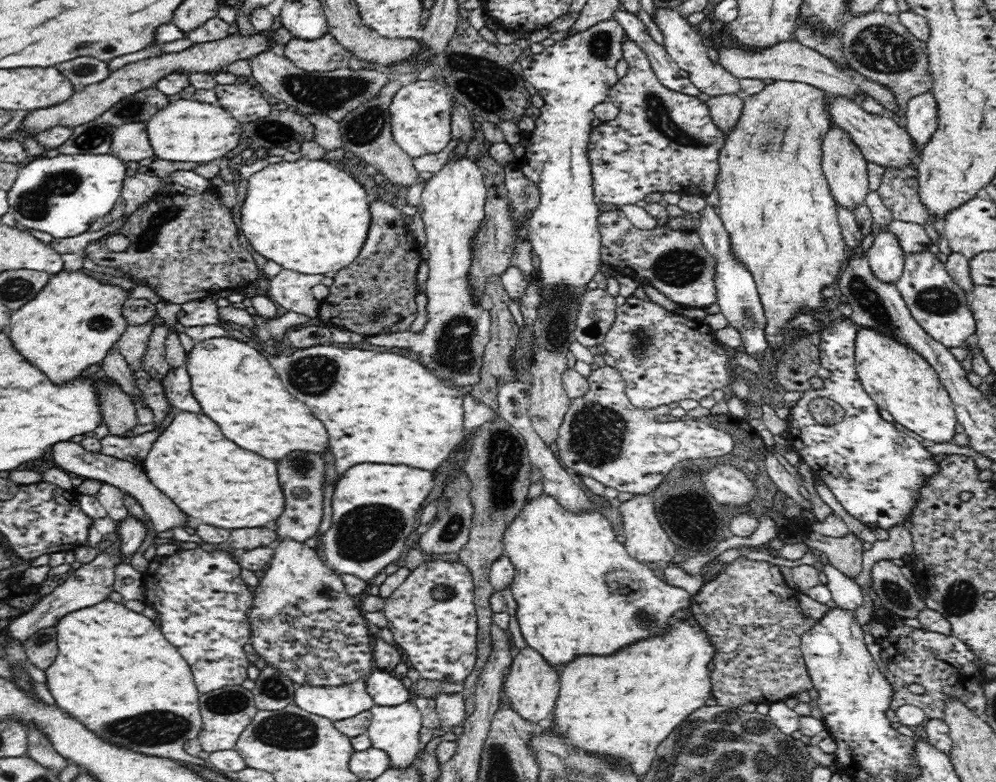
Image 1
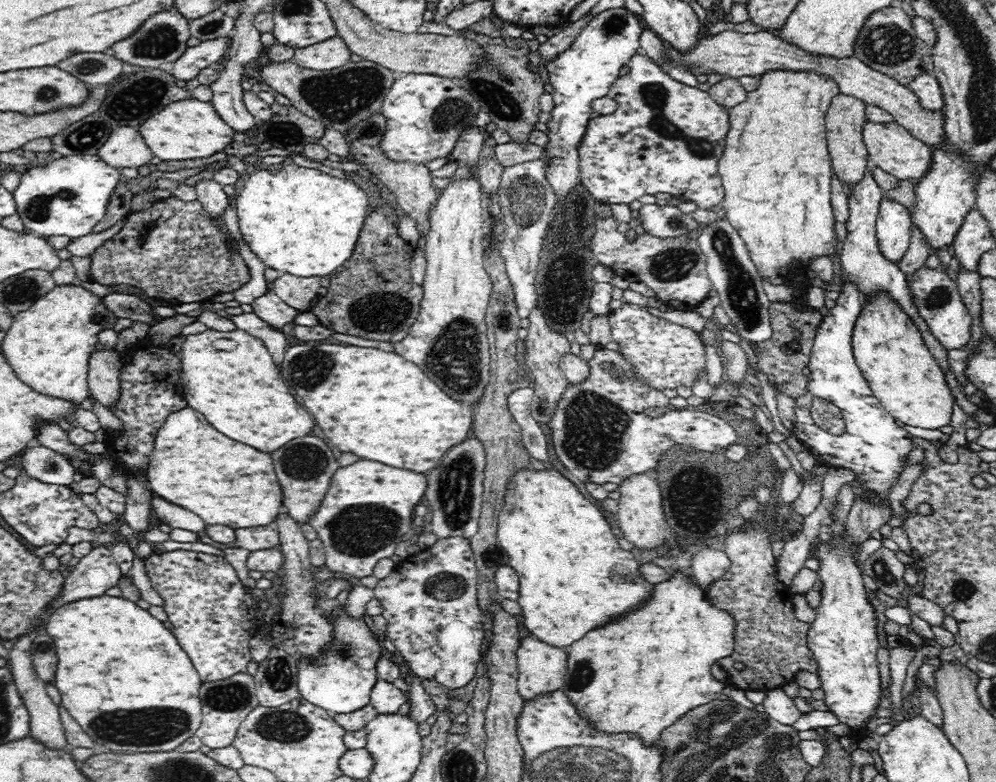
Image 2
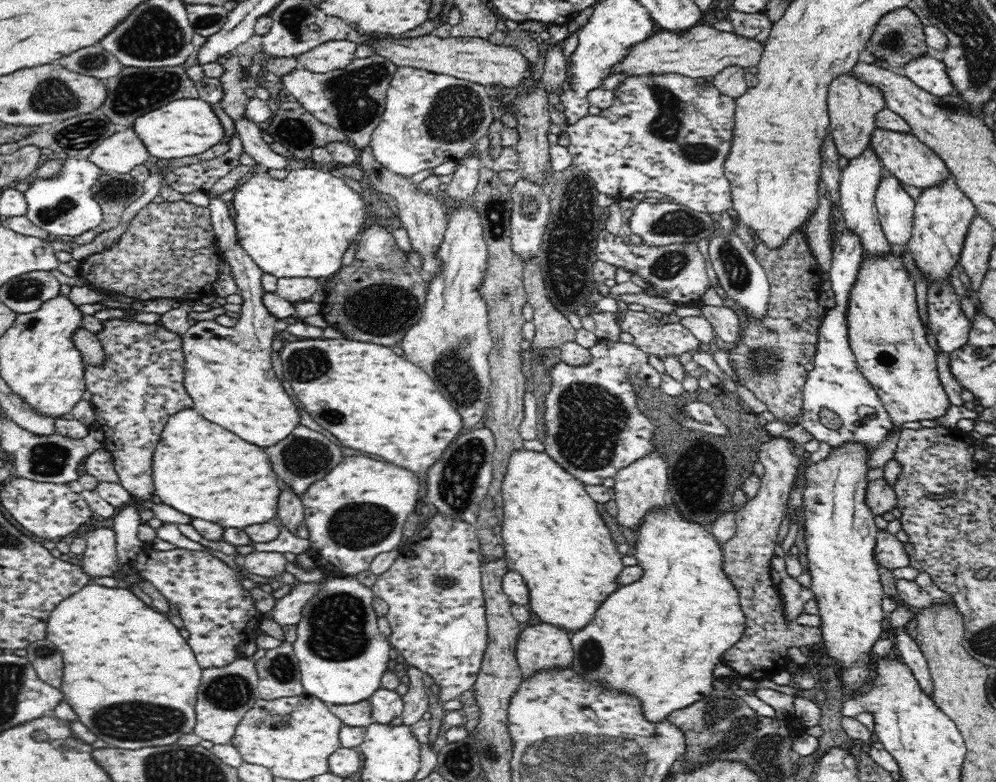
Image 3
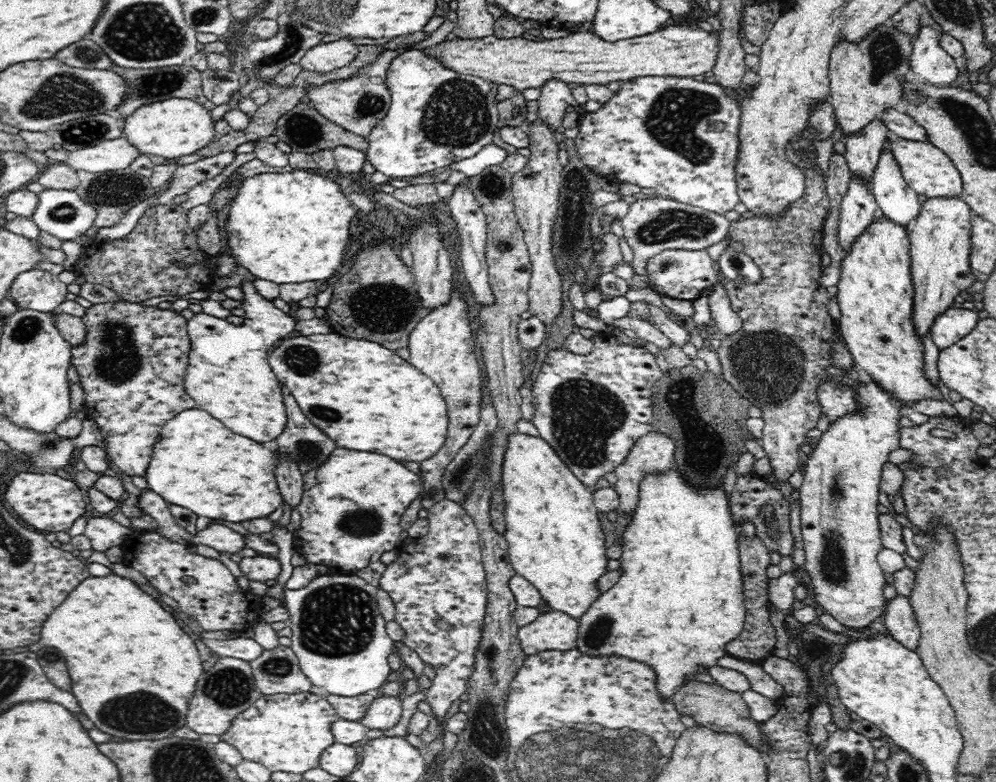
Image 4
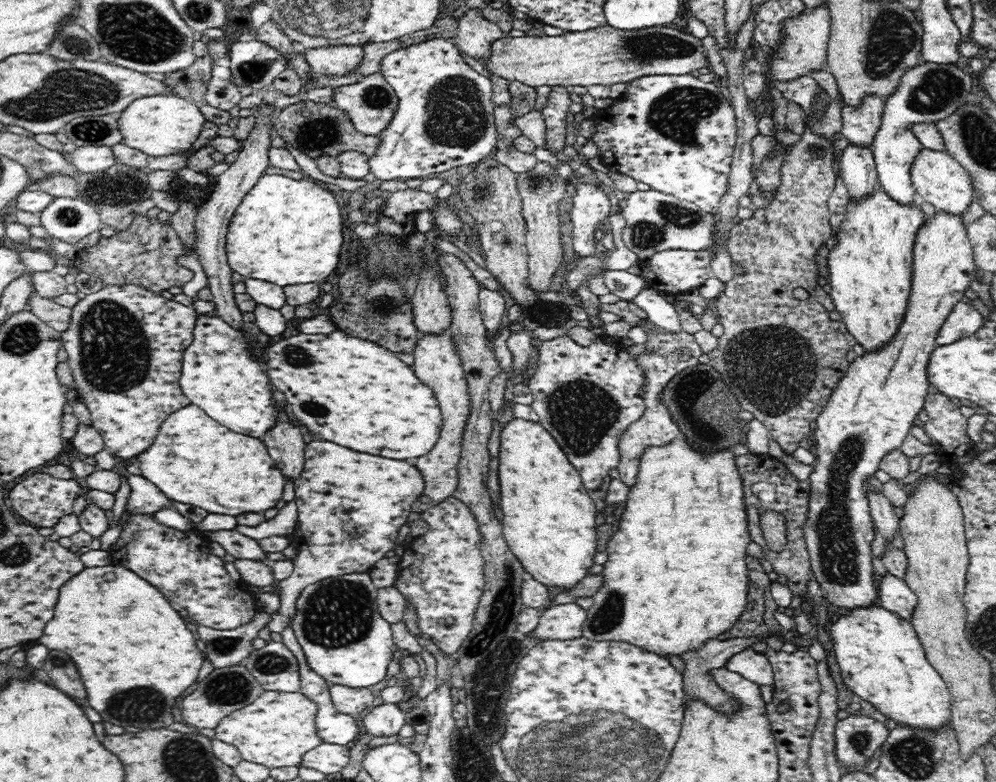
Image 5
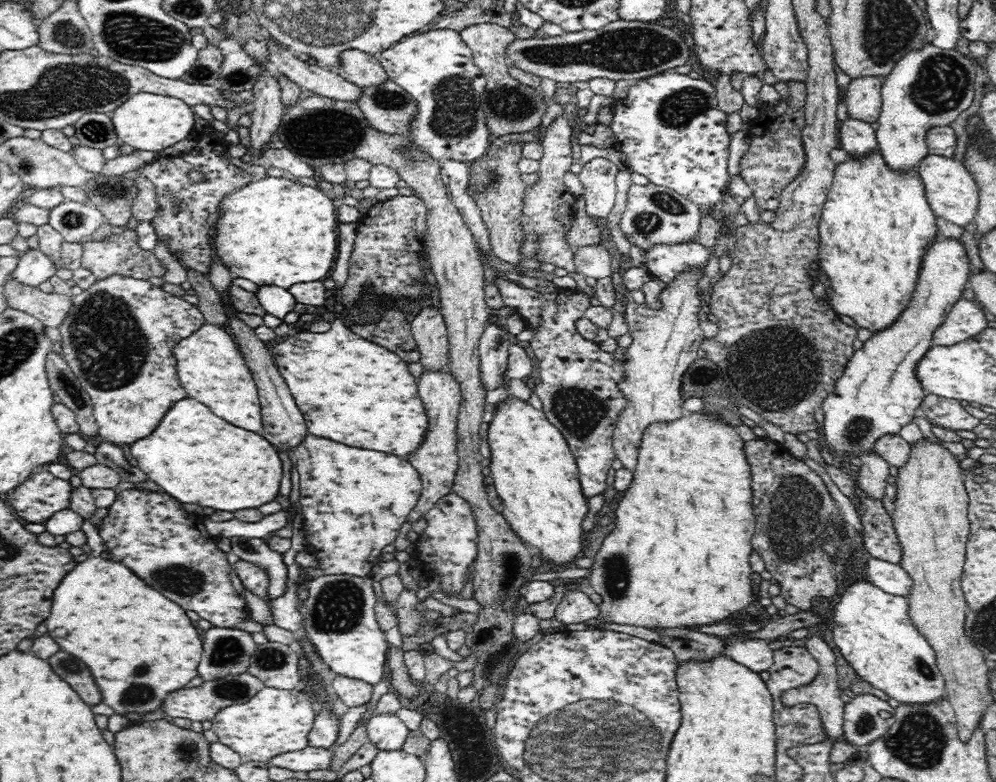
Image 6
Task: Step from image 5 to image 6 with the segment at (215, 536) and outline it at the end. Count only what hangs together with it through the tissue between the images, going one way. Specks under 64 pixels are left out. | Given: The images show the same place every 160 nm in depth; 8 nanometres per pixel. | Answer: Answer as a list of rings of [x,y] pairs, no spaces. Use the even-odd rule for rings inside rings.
[[[230,536],[230,547],[239,560],[253,562],[264,569],[269,576],[269,588],[266,592],[266,600],[274,600],[284,594],[286,580],[292,574],[282,561],[281,552],[276,552],[261,538],[244,538],[243,536]]]

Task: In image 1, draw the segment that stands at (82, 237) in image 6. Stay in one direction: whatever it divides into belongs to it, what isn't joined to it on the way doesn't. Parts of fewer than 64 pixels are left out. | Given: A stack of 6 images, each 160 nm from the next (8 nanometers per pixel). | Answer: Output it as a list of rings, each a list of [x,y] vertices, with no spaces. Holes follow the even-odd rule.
[[[112,153],[34,157],[19,168],[12,188],[7,190],[9,211],[19,228],[39,230],[54,238],[78,236],[114,208],[127,177],[126,170],[126,163]]]

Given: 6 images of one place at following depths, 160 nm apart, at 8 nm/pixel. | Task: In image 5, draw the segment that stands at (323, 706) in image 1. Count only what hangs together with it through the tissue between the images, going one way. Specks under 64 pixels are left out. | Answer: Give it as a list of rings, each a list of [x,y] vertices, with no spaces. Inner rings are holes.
[[[366,572],[325,578],[305,586],[296,598],[296,614],[291,620],[296,639],[302,647],[308,667],[332,685],[368,688],[388,678],[386,673],[392,660],[393,630],[377,610],[377,588],[370,577],[369,572]]]

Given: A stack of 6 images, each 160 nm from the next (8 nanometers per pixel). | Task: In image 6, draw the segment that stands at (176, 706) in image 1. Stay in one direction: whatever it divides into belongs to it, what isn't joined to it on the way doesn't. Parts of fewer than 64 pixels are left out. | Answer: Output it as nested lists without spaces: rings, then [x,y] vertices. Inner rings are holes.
[[[90,554],[86,561],[78,563],[55,588],[51,613],[45,623],[47,635],[52,636],[62,650],[78,656],[90,668],[100,688],[102,704],[110,706],[116,715],[153,713],[164,706],[164,700],[171,692],[183,689],[199,675],[203,644],[190,618],[176,602],[144,584],[121,562]],[[56,628],[64,628],[66,634],[58,636],[60,632]]]

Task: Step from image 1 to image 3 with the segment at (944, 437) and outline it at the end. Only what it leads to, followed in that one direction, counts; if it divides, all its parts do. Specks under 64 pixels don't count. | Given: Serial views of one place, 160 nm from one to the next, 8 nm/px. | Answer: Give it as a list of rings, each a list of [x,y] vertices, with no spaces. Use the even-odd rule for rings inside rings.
[[[896,249],[895,253],[890,254],[888,258],[866,260],[861,266],[856,279],[856,286],[852,288],[852,296],[847,312],[849,345],[853,350],[858,367],[878,393],[895,426],[887,440],[872,452],[866,460],[868,470],[874,470],[883,468],[888,460],[893,458],[904,422],[937,420],[948,412],[951,402],[937,371],[935,351],[928,344],[924,325],[920,321],[914,288],[915,281],[910,279],[908,271],[904,269],[905,265],[903,264],[903,258],[900,256],[900,250]]]

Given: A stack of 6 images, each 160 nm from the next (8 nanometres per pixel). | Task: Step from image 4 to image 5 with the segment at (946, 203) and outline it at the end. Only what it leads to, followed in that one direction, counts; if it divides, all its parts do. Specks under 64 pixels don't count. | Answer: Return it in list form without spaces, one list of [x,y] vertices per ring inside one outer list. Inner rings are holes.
[[[939,208],[934,211],[934,214],[929,219],[926,219],[924,225],[919,228],[916,232],[916,239],[914,242],[913,249],[913,267],[912,267],[912,283],[911,283],[911,294],[909,298],[909,303],[907,306],[907,311],[905,312],[904,320],[899,326],[898,332],[892,340],[878,352],[874,354],[864,354],[860,356],[850,364],[847,373],[840,379],[840,382],[836,385],[836,388],[832,391],[828,402],[824,405],[820,416],[816,419],[817,428],[813,431],[816,444],[813,447],[813,454],[816,458],[816,463],[812,466],[812,472],[808,478],[808,485],[810,485],[810,495],[808,512],[806,512],[806,520],[802,524],[802,531],[804,531],[804,542],[806,543],[806,548],[809,552],[810,559],[810,570],[814,573],[814,579],[822,590],[826,592],[824,597],[828,600],[828,604],[832,610],[835,608],[845,608],[846,610],[868,608],[871,607],[876,599],[879,598],[879,587],[874,579],[874,568],[872,567],[872,542],[875,539],[875,522],[873,521],[870,508],[870,499],[868,499],[868,481],[872,476],[875,475],[879,470],[880,461],[893,450],[896,450],[902,446],[902,442],[906,436],[908,436],[908,430],[912,428],[912,422],[920,410],[922,410],[925,398],[927,397],[928,390],[932,389],[927,377],[927,368],[929,364],[930,356],[934,349],[937,347],[936,335],[940,330],[942,324],[946,320],[946,317],[954,310],[954,307],[965,299],[965,292],[970,287],[970,284],[976,277],[979,277],[980,273],[975,264],[975,259],[973,256],[973,249],[970,240],[968,239],[967,227],[965,226],[961,214],[948,214],[944,210]]]

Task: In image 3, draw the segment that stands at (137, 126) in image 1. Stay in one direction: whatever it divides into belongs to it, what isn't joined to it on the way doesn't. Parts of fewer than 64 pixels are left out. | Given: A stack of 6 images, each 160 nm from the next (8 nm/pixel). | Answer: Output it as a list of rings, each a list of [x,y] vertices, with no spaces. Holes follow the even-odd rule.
[[[133,128],[116,132],[108,136],[90,153],[89,160],[96,166],[99,166],[105,173],[124,174],[136,168],[138,164],[147,164],[150,154],[146,150],[146,145],[142,144],[142,139],[135,133]]]

